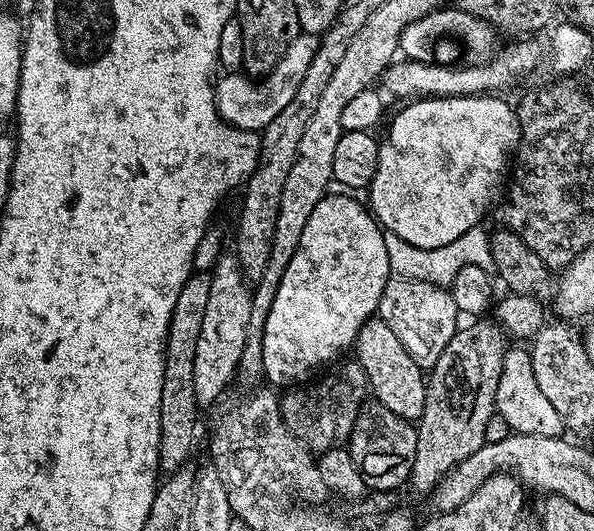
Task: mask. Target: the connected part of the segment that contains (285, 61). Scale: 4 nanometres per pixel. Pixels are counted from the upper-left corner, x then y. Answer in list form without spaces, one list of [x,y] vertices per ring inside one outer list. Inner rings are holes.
[[[301,31],[297,38],[290,42],[289,48],[282,54],[274,69],[261,80],[255,80],[244,72],[226,72],[216,80],[215,104],[219,116],[232,128],[243,128],[246,131],[260,132],[289,105],[290,98],[297,93],[297,88],[304,80],[308,67],[319,48],[319,35]]]

